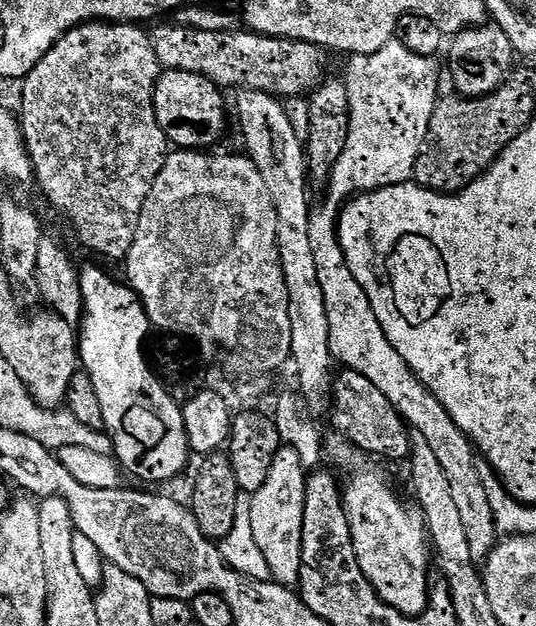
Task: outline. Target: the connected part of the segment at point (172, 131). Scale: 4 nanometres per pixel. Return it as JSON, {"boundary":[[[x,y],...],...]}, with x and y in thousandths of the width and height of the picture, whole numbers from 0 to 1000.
{"boundary":[[[313,110],[299,115],[297,131],[289,136],[289,182],[293,184],[293,196],[300,203],[300,209],[308,209],[313,227],[341,241],[386,241],[401,235],[394,232],[405,230],[414,222],[416,211],[424,206],[424,174],[427,181],[427,168],[425,163],[424,168],[416,163],[416,149],[418,144],[410,137],[401,136],[396,129],[382,126],[375,120],[360,120],[353,113],[330,113],[328,110]]]}

